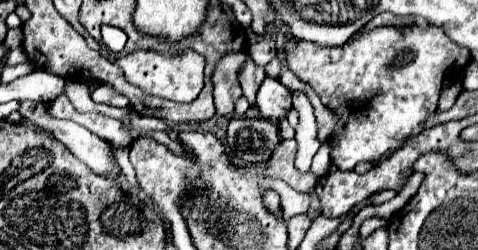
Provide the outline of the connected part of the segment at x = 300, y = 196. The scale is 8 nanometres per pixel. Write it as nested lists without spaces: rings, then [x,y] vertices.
[[[260,177],[258,180],[262,188],[271,188],[280,194],[285,219],[307,212],[307,203],[310,203],[308,193],[296,192],[281,180],[273,180],[269,177]]]

